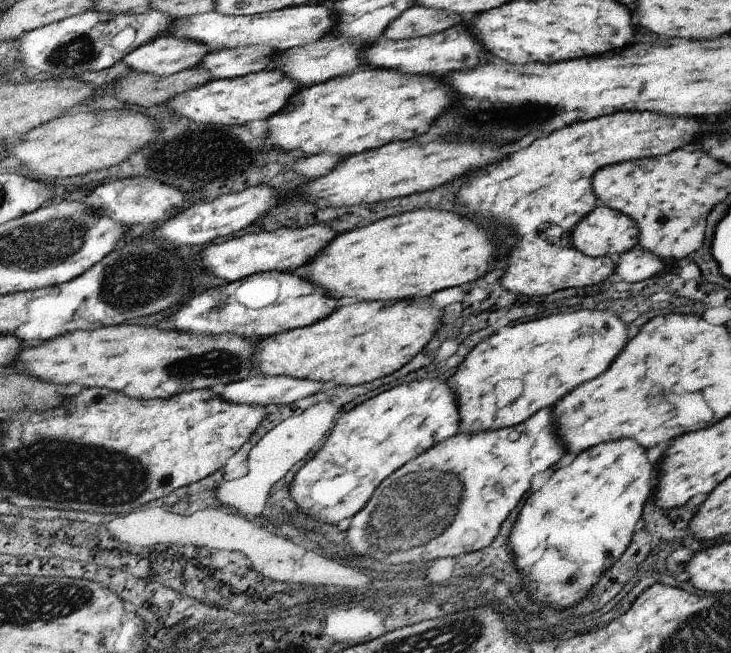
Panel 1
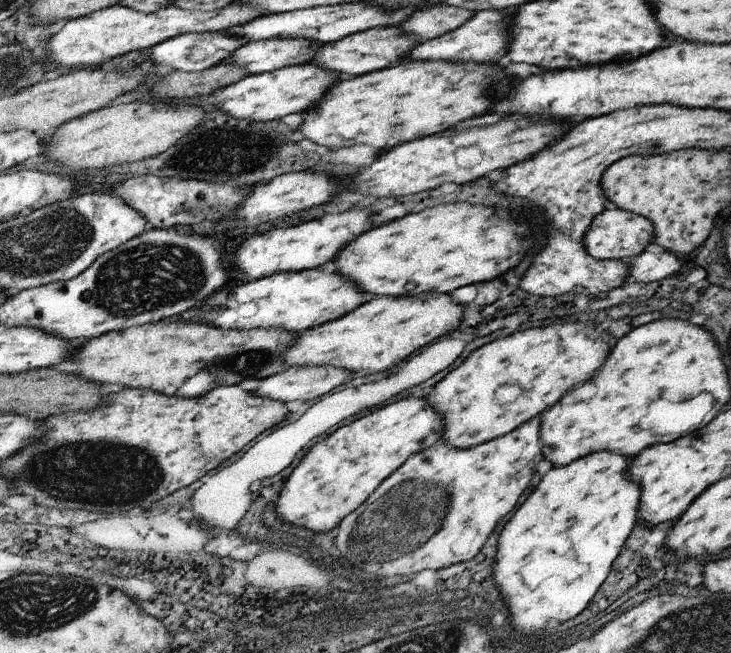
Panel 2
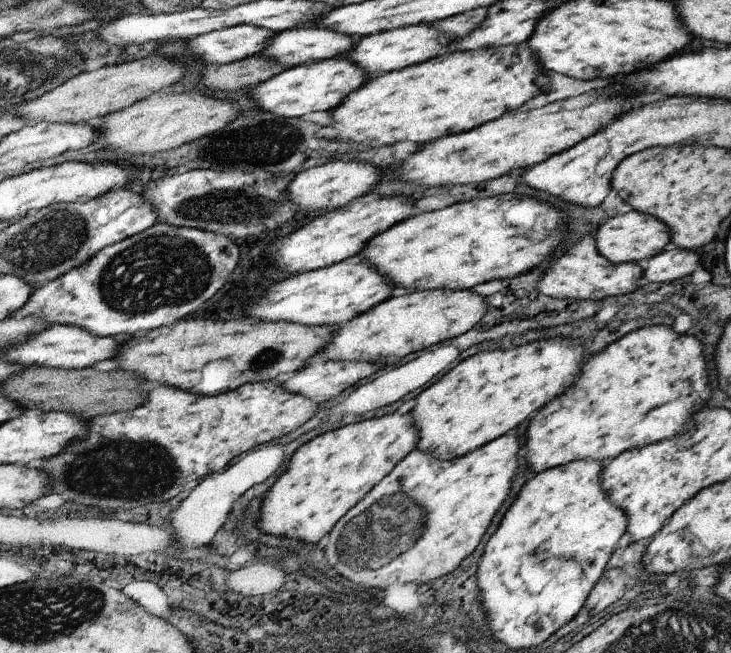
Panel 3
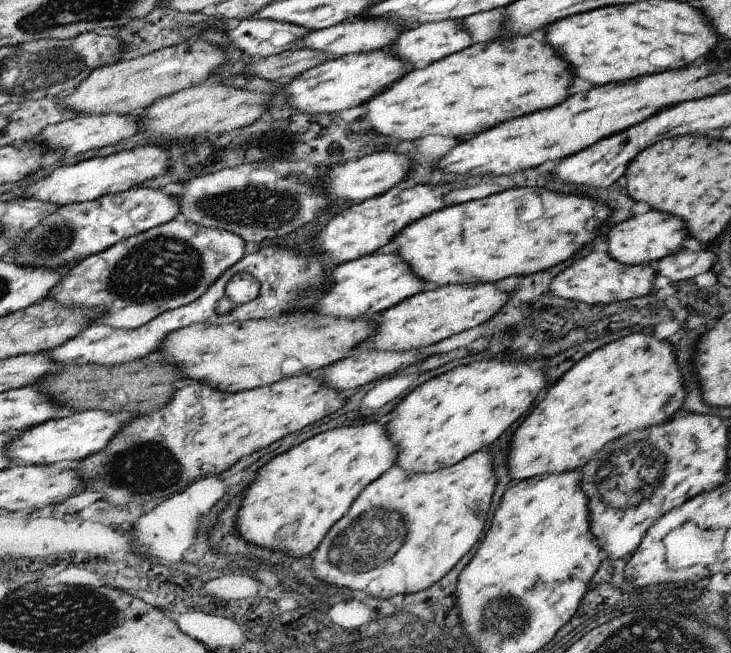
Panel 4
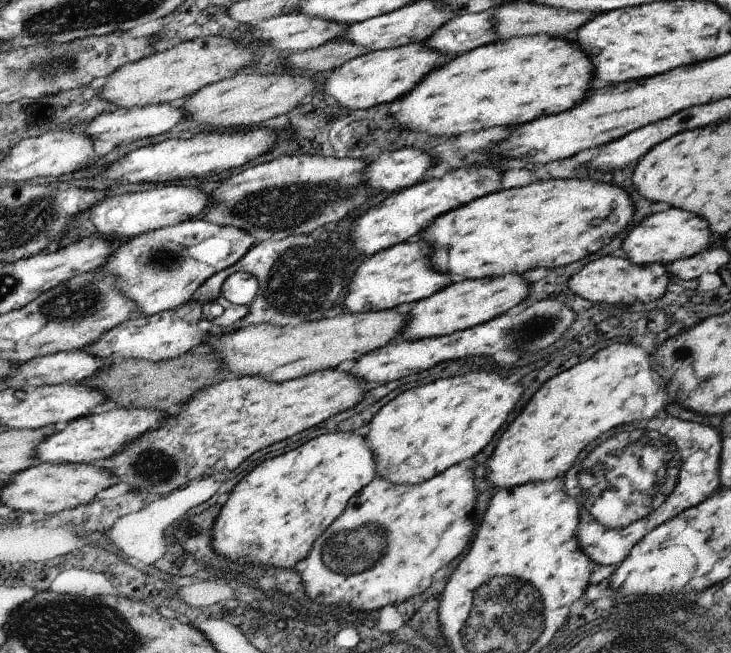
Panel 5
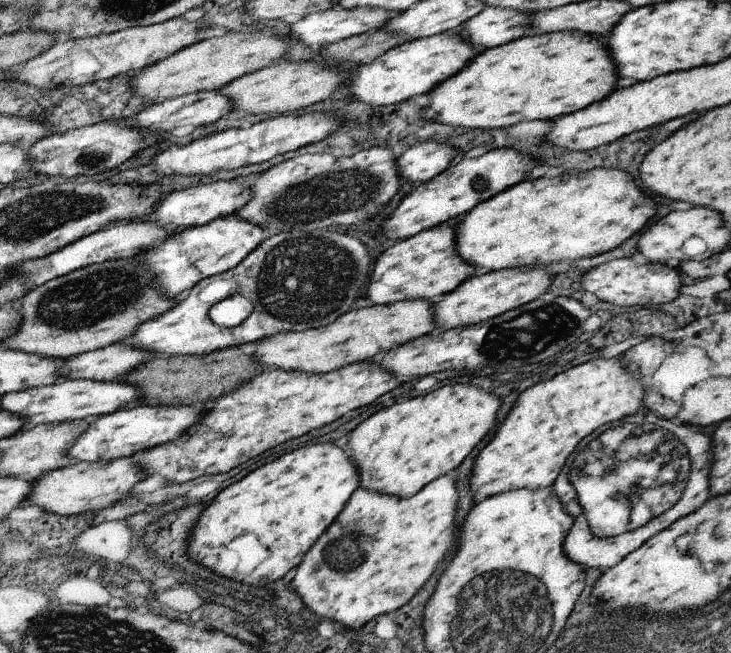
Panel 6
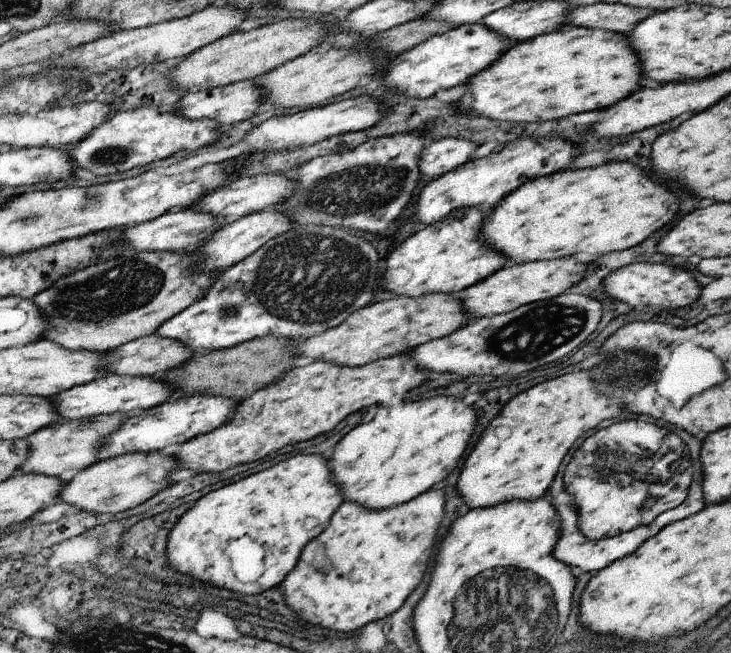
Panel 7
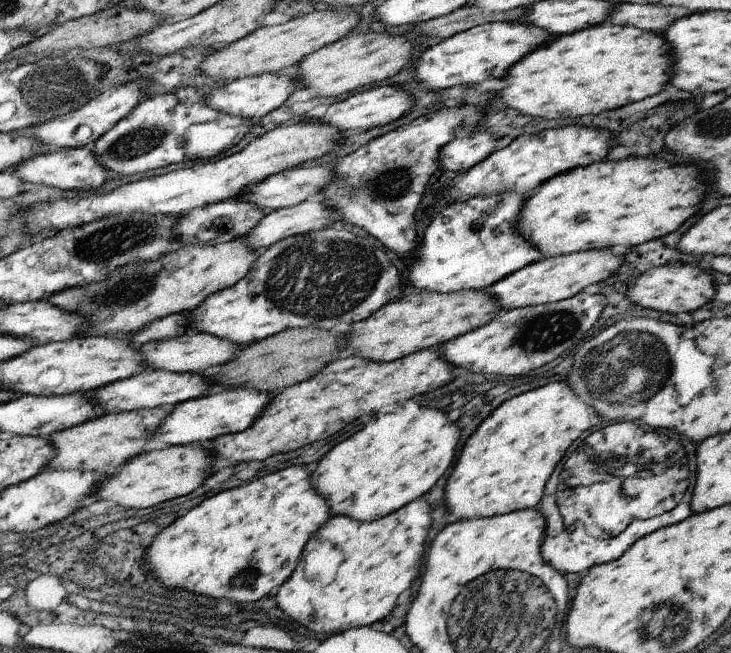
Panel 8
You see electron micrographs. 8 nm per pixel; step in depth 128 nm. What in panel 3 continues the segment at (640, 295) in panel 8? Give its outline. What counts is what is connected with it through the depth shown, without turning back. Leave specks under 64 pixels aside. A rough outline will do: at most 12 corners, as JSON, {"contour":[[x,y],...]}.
{"contour":[[585,236],[550,265],[539,292],[607,300],[643,278],[634,262],[602,257]]}

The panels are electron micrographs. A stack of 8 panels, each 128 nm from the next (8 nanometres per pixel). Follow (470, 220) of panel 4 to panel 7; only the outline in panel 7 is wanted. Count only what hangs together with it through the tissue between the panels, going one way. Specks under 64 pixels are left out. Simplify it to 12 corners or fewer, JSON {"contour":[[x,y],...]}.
{"contour":[[631,162],[521,184],[483,218],[502,268],[637,246],[679,200]]}

